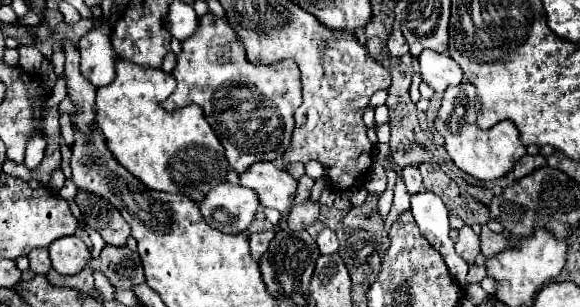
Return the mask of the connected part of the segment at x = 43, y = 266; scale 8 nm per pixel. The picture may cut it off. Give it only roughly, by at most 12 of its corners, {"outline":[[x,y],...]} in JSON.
{"outline":[[36,249],[28,255],[30,269],[38,275],[50,271],[48,249]]}

